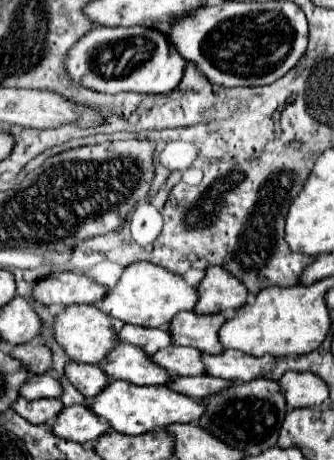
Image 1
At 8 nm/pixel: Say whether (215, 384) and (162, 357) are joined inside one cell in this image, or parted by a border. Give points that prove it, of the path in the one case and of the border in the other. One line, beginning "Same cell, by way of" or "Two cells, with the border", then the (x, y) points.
Two cells, with the border (174, 377), (200, 376), (201, 374), (207, 373)

